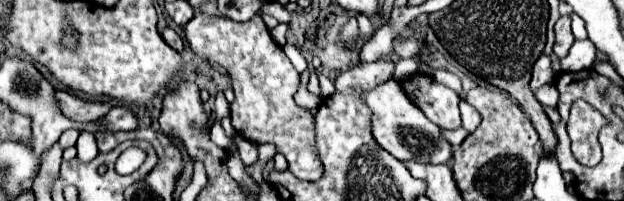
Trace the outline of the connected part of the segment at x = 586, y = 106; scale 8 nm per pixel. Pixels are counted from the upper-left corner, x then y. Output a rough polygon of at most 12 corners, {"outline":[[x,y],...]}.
{"outline":[[586,101],[570,109],[568,135],[578,163],[600,163],[606,119]]}

